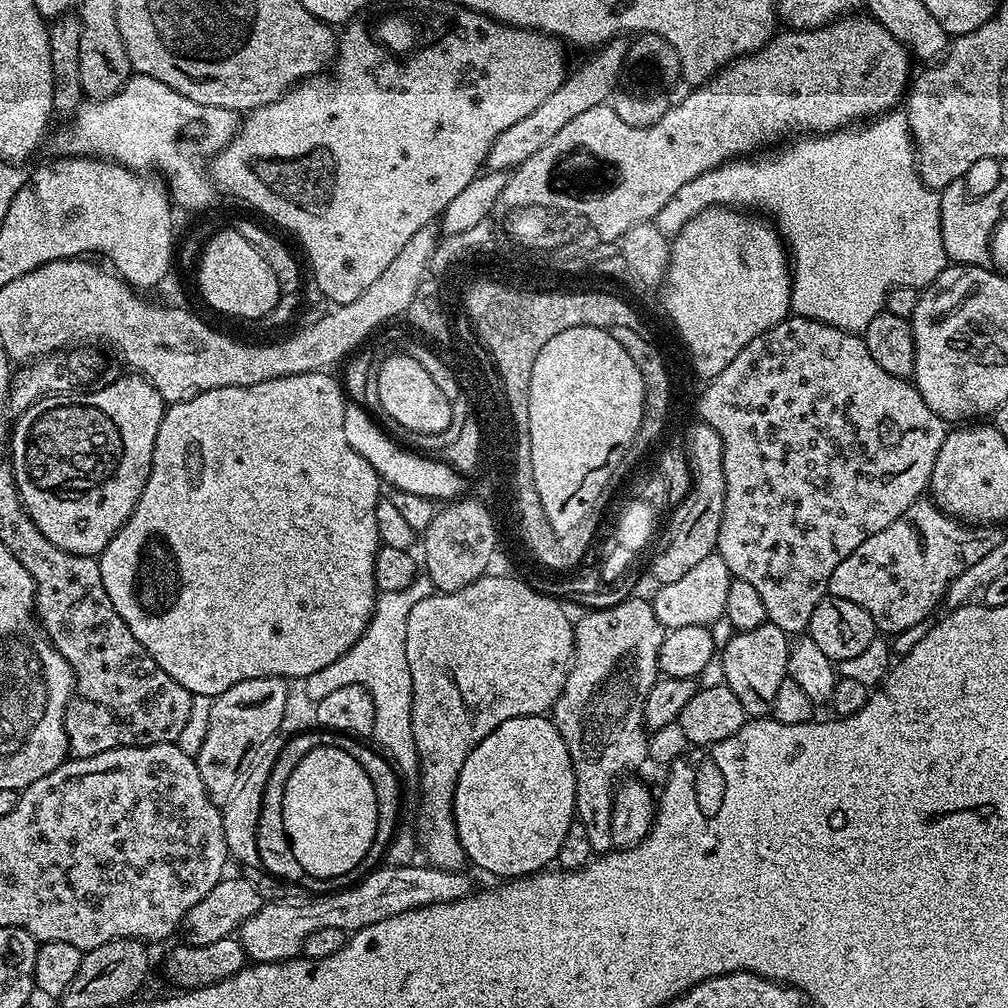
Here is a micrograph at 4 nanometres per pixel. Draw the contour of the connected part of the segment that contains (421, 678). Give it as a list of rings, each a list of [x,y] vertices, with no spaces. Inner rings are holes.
[[[515,575],[480,576],[457,592],[441,592],[419,601],[406,618],[406,658],[413,679],[412,720],[414,742],[420,755],[418,785],[424,791],[420,817],[415,817],[419,847],[433,868],[461,871],[466,857],[452,817],[452,799],[462,770],[462,762],[502,722],[523,716],[551,713],[562,694],[572,655],[576,649],[573,621],[564,613],[565,605],[555,595],[543,596]]]

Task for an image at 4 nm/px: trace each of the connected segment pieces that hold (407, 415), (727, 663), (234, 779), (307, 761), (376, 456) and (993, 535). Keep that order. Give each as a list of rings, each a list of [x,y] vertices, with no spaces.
[[[388,354],[385,360],[379,361],[376,370],[376,393],[378,402],[390,418],[401,429],[406,426],[422,426],[423,432],[438,435],[450,426],[450,403],[446,402],[442,390],[434,383],[434,378],[426,374],[422,362],[416,360],[415,355]]]
[[[766,622],[762,626],[754,626],[754,630],[733,631],[731,635],[725,644],[723,641],[718,652],[723,683],[734,690],[738,702],[742,702],[745,717],[767,717],[774,706],[774,697],[778,695],[778,686],[788,679],[789,633]]]
[[[282,676],[250,678],[213,699],[210,730],[206,730],[206,742],[202,742],[202,750],[194,757],[206,794],[213,803],[223,806],[232,798],[256,746],[269,734],[280,731],[288,683]]]
[[[342,746],[320,747],[309,748],[306,758],[302,758],[288,775],[282,798],[282,822],[286,822],[288,844],[294,850],[294,858],[298,858],[298,866],[302,866],[305,877],[336,880],[339,876],[350,875],[367,858],[376,840],[376,828],[381,827],[380,807],[370,778],[366,778],[362,766],[354,762],[348,751]]]
[[[351,402],[345,405],[343,412],[343,430],[345,431],[346,442],[354,448],[356,453],[362,455],[362,458],[365,458],[366,461],[370,462],[371,468],[379,474],[383,483],[386,483],[387,485],[389,483],[392,485],[390,487],[399,492],[418,494],[419,496],[433,499],[437,502],[445,502],[445,500],[450,498],[450,494],[448,494],[448,492],[440,492],[440,490],[438,490],[440,486],[450,484],[450,482],[444,482],[444,480],[448,480],[448,478],[444,478],[444,476],[442,476],[442,474],[448,474],[448,465],[446,465],[446,470],[442,472],[442,470],[440,470],[441,463],[437,462],[435,458],[432,459],[422,453],[418,453],[405,445],[402,445],[403,447],[400,446],[396,443],[398,441],[381,430],[379,424],[372,419],[364,408]]]
[[[921,498],[913,502],[910,510],[902,514],[902,518],[894,518],[886,530],[878,530],[850,558],[846,558],[830,574],[828,583],[828,595],[846,598],[846,602],[854,602],[854,606],[862,606],[870,618],[874,618],[877,629],[884,632],[908,632],[911,628],[916,628],[936,607],[941,607],[944,595],[948,588],[966,570],[985,557],[998,546],[1002,539],[1001,533],[992,526],[969,526],[965,521],[947,516],[940,511],[931,499]]]

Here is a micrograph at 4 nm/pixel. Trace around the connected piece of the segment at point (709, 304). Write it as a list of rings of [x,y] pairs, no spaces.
[[[727,206],[707,208],[705,212],[698,213],[694,219],[688,220],[684,229],[676,233],[670,244],[666,283],[662,288],[662,291],[664,291],[664,308],[668,311],[668,316],[672,319],[672,324],[676,327],[676,332],[680,335],[681,342],[688,347],[688,352],[692,355],[693,370],[701,376],[701,381],[704,382],[712,380],[718,374],[722,374],[722,370],[726,370],[726,366],[730,366],[730,362],[734,362],[734,358],[738,358],[741,350],[750,342],[754,342],[754,338],[758,338],[758,334],[766,334],[766,330],[778,326],[783,320],[788,319],[790,315],[792,307],[792,273],[790,271],[788,249],[785,248],[784,241],[780,238],[780,233],[767,219],[764,219],[765,221],[756,220],[752,216],[755,215],[745,214],[743,211]]]

